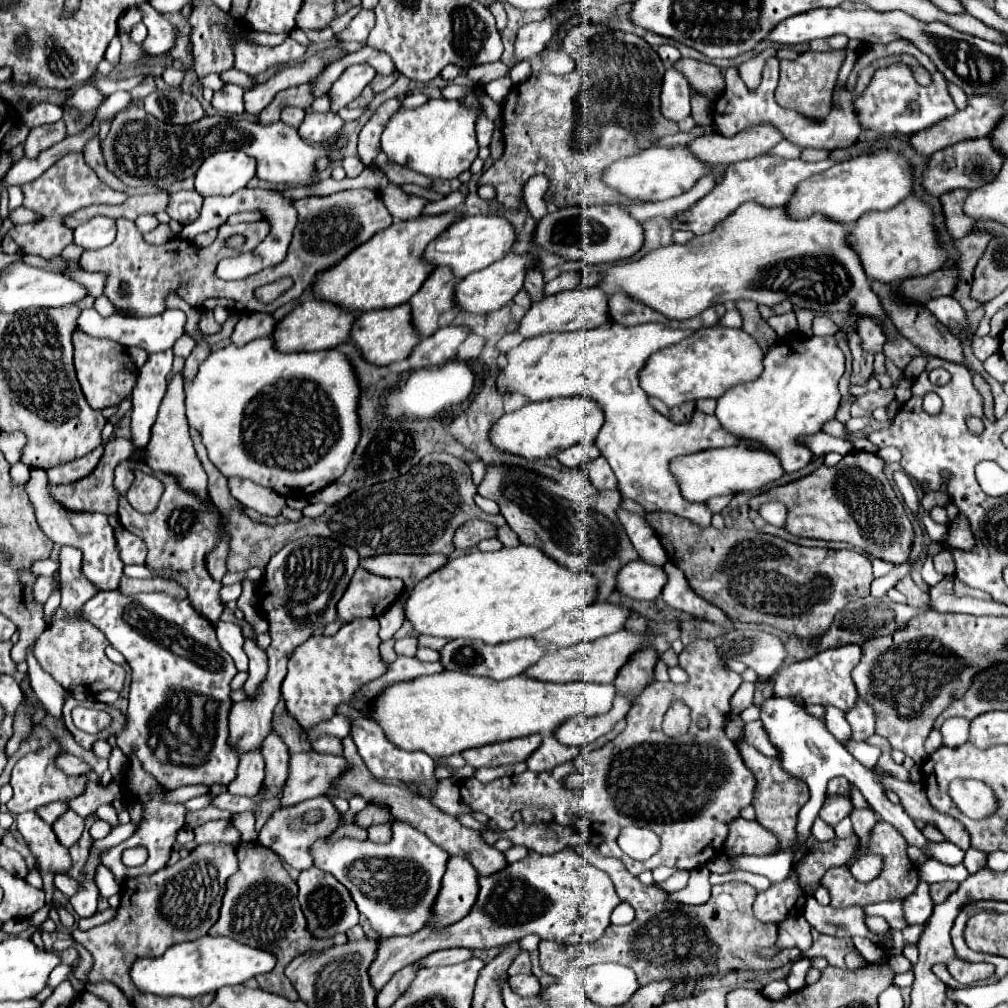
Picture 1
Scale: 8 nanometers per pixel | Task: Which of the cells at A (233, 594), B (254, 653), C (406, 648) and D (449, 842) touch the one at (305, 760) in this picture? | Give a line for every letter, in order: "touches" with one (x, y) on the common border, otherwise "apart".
A: apart
B: apart
C: apart
D: touches (344, 771)

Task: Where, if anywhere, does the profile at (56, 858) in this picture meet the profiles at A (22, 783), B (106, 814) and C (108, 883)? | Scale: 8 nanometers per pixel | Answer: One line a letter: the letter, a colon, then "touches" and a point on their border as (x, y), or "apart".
A: touches (26, 811)
B: apart
C: apart

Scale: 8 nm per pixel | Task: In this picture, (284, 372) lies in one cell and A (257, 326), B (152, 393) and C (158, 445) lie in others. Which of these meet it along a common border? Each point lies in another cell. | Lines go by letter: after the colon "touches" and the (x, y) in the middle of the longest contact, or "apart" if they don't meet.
A: touches (250, 341)
B: apart
C: touches (185, 404)

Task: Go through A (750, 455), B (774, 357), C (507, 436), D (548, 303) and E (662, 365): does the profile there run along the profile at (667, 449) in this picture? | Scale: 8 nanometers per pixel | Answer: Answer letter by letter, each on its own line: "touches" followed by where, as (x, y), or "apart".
A: touches (700, 451)
B: touches (734, 433)
C: touches (590, 398)
D: touches (566, 331)
E: touches (652, 354)

